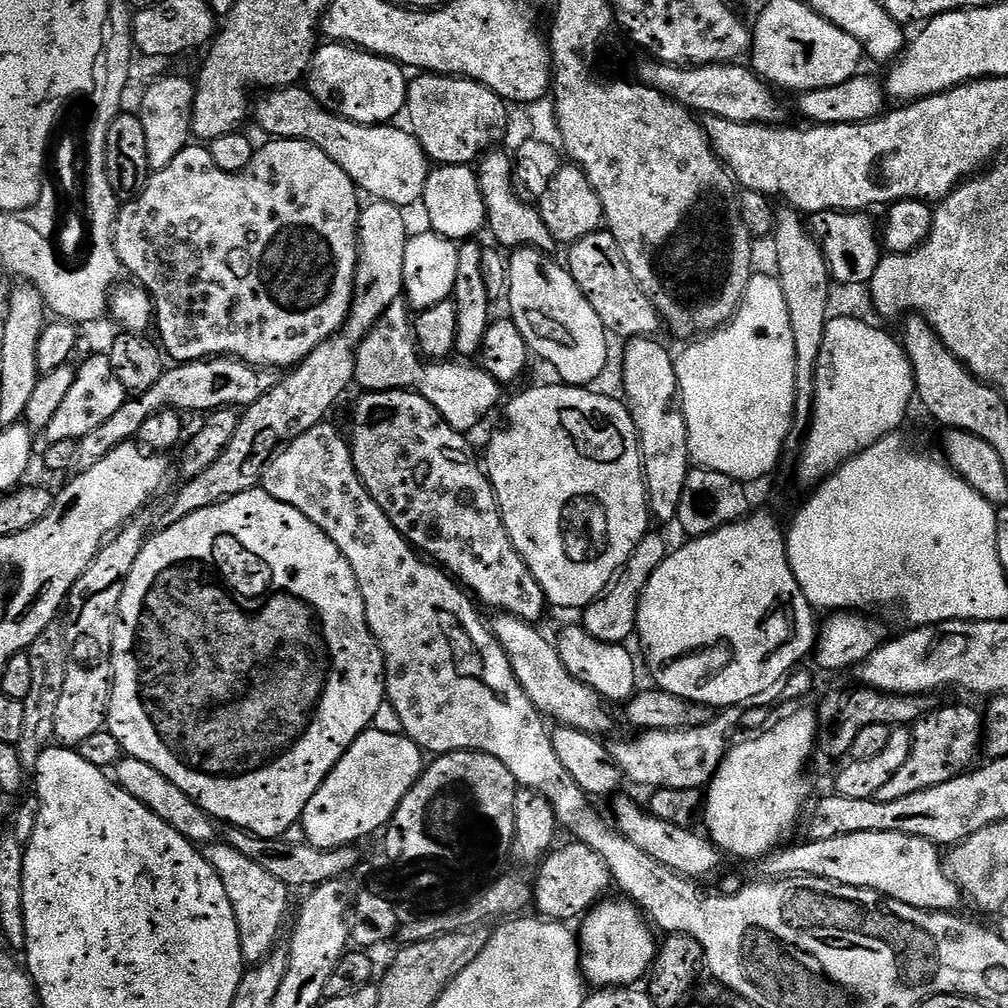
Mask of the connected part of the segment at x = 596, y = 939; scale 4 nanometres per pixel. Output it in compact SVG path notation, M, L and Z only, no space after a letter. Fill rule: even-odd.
M628 898L612 899L601 900L583 917L579 925L581 928L578 928L580 967L585 981L589 985L596 984L592 986L597 989L639 985L639 980L643 981L651 973L658 951L657 933L650 927L640 908Z

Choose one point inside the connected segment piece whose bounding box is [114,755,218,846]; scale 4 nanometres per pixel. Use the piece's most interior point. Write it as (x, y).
(155, 791)

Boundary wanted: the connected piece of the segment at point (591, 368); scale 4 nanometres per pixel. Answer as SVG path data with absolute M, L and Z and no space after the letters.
M518 248L511 253L508 261L508 295L506 304L512 307L510 318L522 330L522 338L526 338L529 353L533 357L541 356L565 384L573 386L592 386L595 380L604 372L608 364L608 340L602 318L590 306L586 294L582 294L580 284L568 271L563 263L560 264L549 253L539 252L537 248Z

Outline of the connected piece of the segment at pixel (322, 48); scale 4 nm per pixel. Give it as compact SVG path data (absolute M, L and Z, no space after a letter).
M324 42L317 47L312 67L306 73L306 87L324 109L355 124L392 124L395 116L405 111L408 81L403 64L335 42Z

